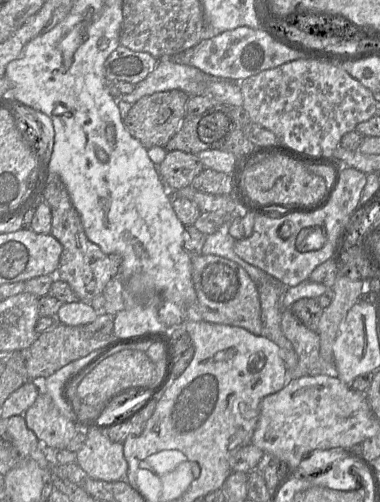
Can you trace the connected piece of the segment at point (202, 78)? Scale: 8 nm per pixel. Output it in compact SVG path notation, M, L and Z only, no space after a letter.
M158 59L155 69L122 100L133 105L144 96L170 90L182 90L190 96L207 95L207 87L213 77L190 65Z

